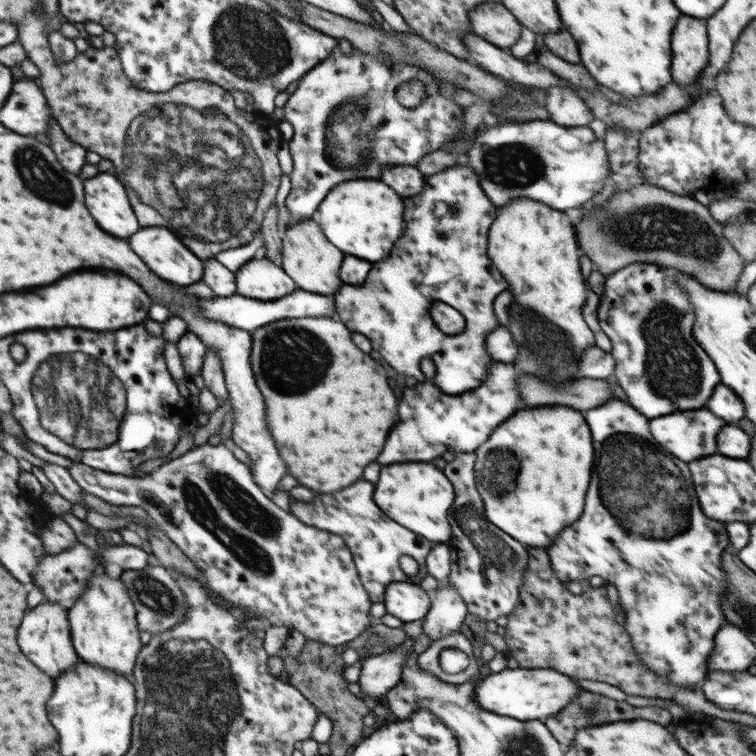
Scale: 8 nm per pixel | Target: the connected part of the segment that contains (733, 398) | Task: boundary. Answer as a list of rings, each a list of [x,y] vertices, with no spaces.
[[[722,382],[714,387],[714,391],[708,397],[705,408],[710,410],[712,414],[716,414],[718,418],[726,420],[726,422],[736,422],[736,420],[744,418],[742,400],[738,398],[738,395],[732,388],[728,388]]]

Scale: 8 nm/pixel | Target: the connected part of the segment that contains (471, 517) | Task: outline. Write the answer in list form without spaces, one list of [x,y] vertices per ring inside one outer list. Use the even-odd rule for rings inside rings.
[[[475,452],[458,453],[447,464],[444,474],[454,484],[456,500],[448,510],[448,522],[452,530],[448,545],[452,548],[450,554],[453,561],[445,586],[453,587],[458,592],[468,614],[473,614],[481,621],[497,621],[501,616],[508,617],[515,612],[521,601],[520,592],[524,585],[524,568],[528,566],[528,550],[484,516],[484,502],[480,500],[474,482]]]

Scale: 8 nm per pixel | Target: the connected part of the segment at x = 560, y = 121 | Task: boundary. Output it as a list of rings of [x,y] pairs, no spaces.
[[[556,86],[546,90],[546,110],[550,114],[551,122],[563,128],[588,126],[594,116],[589,112],[574,90]]]

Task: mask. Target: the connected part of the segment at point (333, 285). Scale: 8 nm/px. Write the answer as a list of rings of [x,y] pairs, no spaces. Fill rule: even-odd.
[[[313,218],[300,219],[298,223],[288,225],[281,234],[281,240],[283,247],[280,266],[294,280],[298,289],[320,295],[336,294],[343,284],[340,267],[344,254],[330,244]]]

